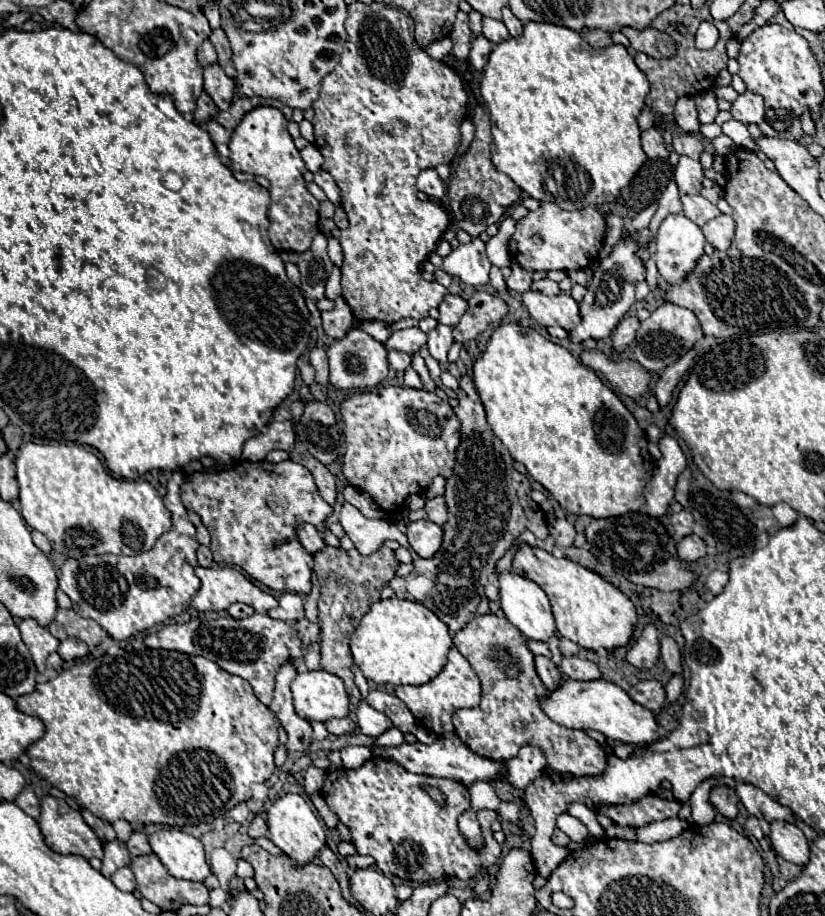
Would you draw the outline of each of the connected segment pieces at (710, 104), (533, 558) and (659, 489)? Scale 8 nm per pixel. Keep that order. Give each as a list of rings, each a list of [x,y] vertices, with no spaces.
[[[714,91],[698,93],[698,95],[694,97],[694,101],[696,101],[696,109],[698,109],[700,123],[714,123],[716,115],[718,115],[718,107],[716,107],[716,95],[714,95]]]
[[[526,543],[518,545],[518,551],[512,559],[512,567],[516,575],[522,575],[530,581],[534,581],[542,591],[548,595],[552,603],[552,613],[556,619],[556,629],[562,637],[578,643],[584,649],[616,649],[630,641],[634,625],[638,621],[636,609],[632,601],[616,589],[612,583],[608,583],[604,577],[600,577],[596,571],[590,571],[582,565],[576,565],[574,561],[566,557],[554,557],[552,553],[530,547]]]
[[[662,435],[658,447],[662,451],[662,459],[656,463],[656,471],[644,487],[646,513],[652,513],[652,517],[662,517],[666,513],[670,501],[674,499],[676,477],[686,465],[686,457],[674,437]]]

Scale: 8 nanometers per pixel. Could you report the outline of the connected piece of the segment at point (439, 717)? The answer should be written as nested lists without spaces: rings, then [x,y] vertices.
[[[452,647],[448,653],[448,663],[436,679],[432,679],[424,685],[418,685],[418,687],[416,685],[398,685],[396,697],[406,703],[406,707],[410,709],[410,713],[422,727],[428,727],[436,735],[444,735],[444,733],[454,731],[454,725],[452,725],[454,711],[470,709],[480,703],[480,681],[478,681],[474,669],[470,667],[470,663],[460,655],[460,651],[456,647]]]

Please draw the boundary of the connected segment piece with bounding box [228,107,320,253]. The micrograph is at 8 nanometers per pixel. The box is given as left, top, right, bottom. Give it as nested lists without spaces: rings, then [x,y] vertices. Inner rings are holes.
[[[260,107],[252,109],[252,113],[244,115],[244,121],[232,131],[230,137],[230,161],[236,171],[244,171],[250,175],[262,175],[270,181],[270,227],[268,235],[272,245],[278,251],[296,251],[304,253],[314,235],[318,233],[318,207],[320,203],[310,195],[310,191],[304,185],[304,171],[306,165],[300,157],[300,151],[296,149],[288,129],[288,119],[282,115],[282,111],[274,107]]]

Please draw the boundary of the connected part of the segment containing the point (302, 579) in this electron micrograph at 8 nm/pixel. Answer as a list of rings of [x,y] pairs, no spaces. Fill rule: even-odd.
[[[238,461],[230,469],[220,473],[192,473],[190,481],[180,485],[180,495],[186,509],[196,511],[202,517],[202,523],[210,531],[212,543],[210,551],[216,563],[238,565],[252,579],[264,583],[266,587],[284,587],[284,591],[292,593],[310,593],[310,577],[312,577],[312,557],[304,551],[298,541],[296,527],[298,523],[324,523],[326,517],[332,515],[332,507],[320,497],[318,487],[314,483],[312,473],[294,461],[268,463],[268,461]]]

